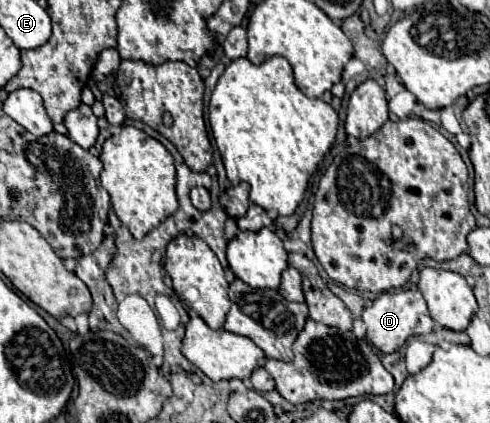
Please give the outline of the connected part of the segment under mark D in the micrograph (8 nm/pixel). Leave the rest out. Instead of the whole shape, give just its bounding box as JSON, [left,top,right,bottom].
[362,289,434,353]

